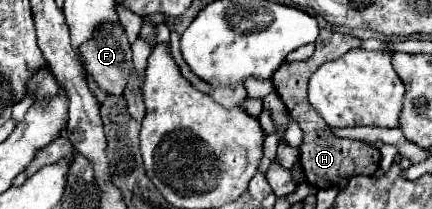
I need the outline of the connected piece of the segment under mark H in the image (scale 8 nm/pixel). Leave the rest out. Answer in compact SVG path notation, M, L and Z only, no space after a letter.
M320 29L320 35L316 39L316 51L310 59L298 61L298 63L282 63L282 67L278 67L278 71L272 75L274 91L280 95L280 99L284 101L284 105L288 109L288 115L300 125L300 129L304 133L304 141L300 145L300 165L302 165L306 181L316 189L336 187L342 179L348 179L352 175L374 175L380 167L378 147L362 143L362 141L338 139L330 131L330 127L324 123L324 119L310 107L310 103L306 99L306 87L308 87L310 75L322 63L338 59L346 51L350 51L354 47L360 47L360 45L362 45L362 39L358 39L354 35L344 35L344 33L330 31L330 29Z

